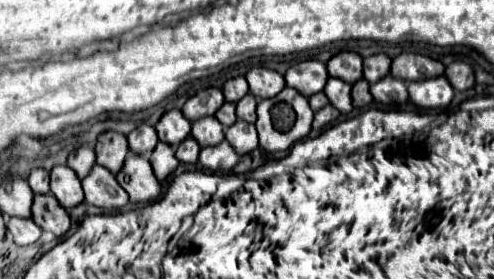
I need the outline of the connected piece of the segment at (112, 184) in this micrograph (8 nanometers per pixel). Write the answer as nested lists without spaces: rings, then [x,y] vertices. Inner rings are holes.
[[[94,166],[90,176],[82,180],[86,204],[104,208],[104,210],[118,210],[128,204],[126,190],[116,182],[114,174],[104,166]]]

